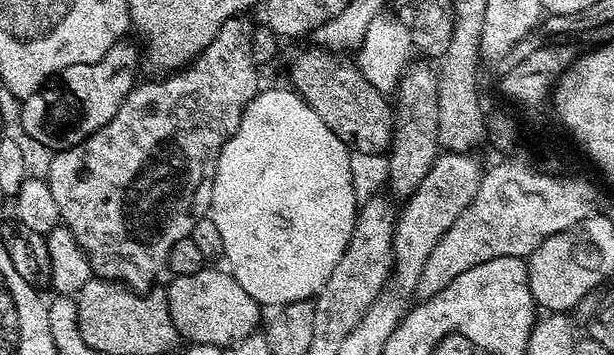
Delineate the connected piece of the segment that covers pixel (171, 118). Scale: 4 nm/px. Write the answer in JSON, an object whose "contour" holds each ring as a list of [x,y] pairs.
{"contour":[[[237,17],[226,21],[226,25],[222,25],[222,29],[214,37],[214,41],[210,41],[210,45],[206,45],[204,52],[196,56],[187,67],[181,67],[175,73],[165,74],[160,77],[157,83],[141,82],[133,87],[131,93],[126,97],[126,101],[118,109],[118,113],[114,113],[114,117],[106,125],[102,125],[102,129],[95,131],[86,141],[82,141],[73,147],[67,147],[64,151],[57,151],[51,156],[53,159],[48,163],[46,180],[50,190],[53,191],[56,202],[61,205],[67,204],[66,202],[72,203],[72,211],[65,210],[63,212],[62,223],[63,226],[70,229],[70,233],[74,233],[78,245],[86,253],[86,257],[92,266],[93,276],[101,279],[111,279],[113,283],[123,283],[125,287],[143,293],[155,284],[152,282],[155,281],[156,274],[160,270],[162,272],[165,270],[170,249],[174,249],[174,245],[178,241],[191,236],[198,218],[198,212],[195,211],[196,198],[201,198],[202,195],[200,175],[208,175],[208,167],[214,167],[212,166],[212,159],[218,161],[220,157],[216,147],[221,150],[224,148],[224,143],[229,139],[232,132],[238,129],[240,119],[250,105],[250,101],[256,98],[262,87],[260,75],[256,72],[258,64],[252,55],[251,49],[254,27],[252,23],[248,24],[246,20],[247,18]]]}

